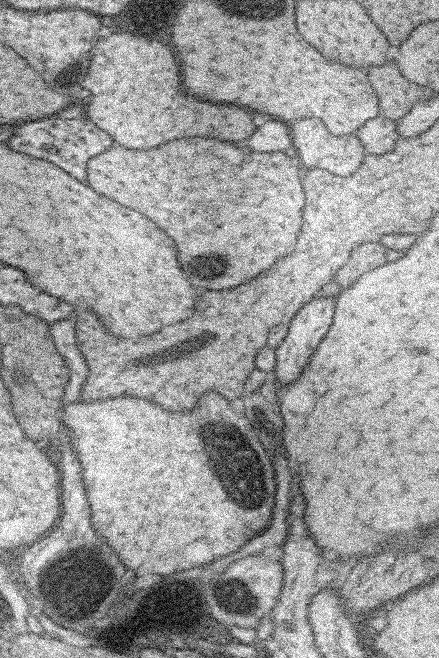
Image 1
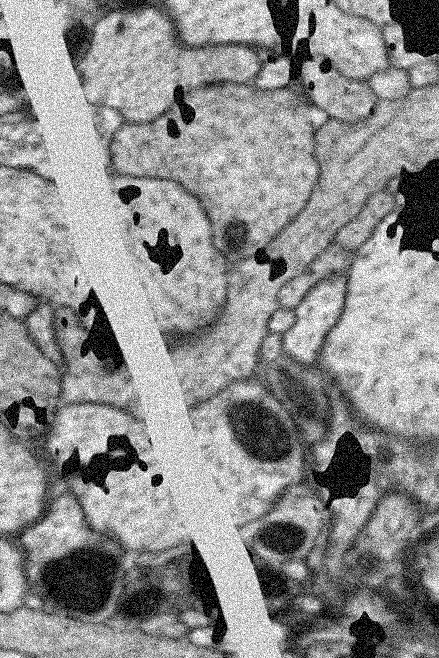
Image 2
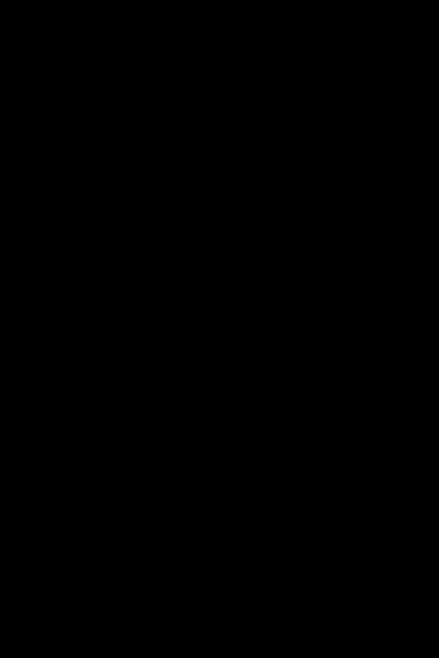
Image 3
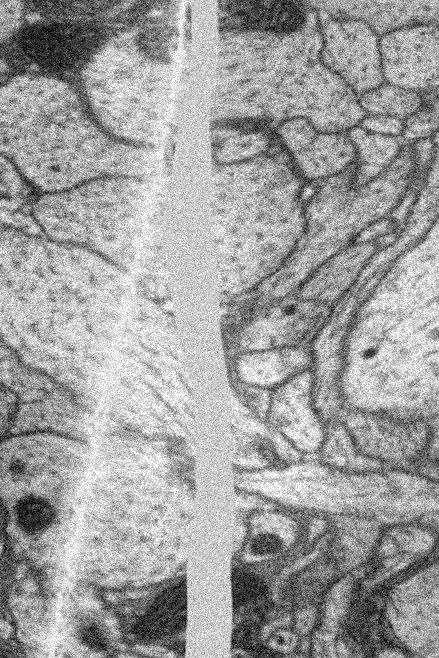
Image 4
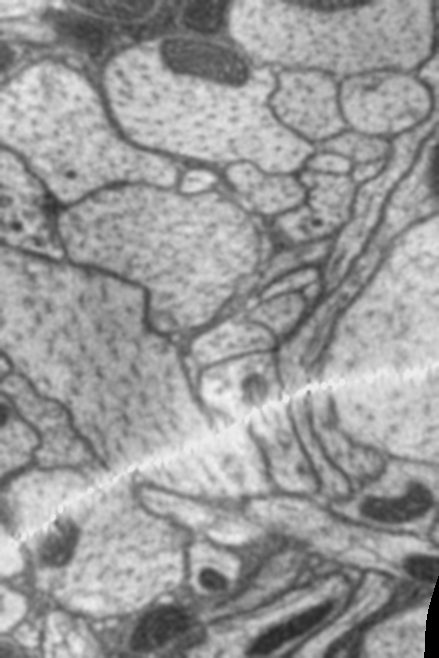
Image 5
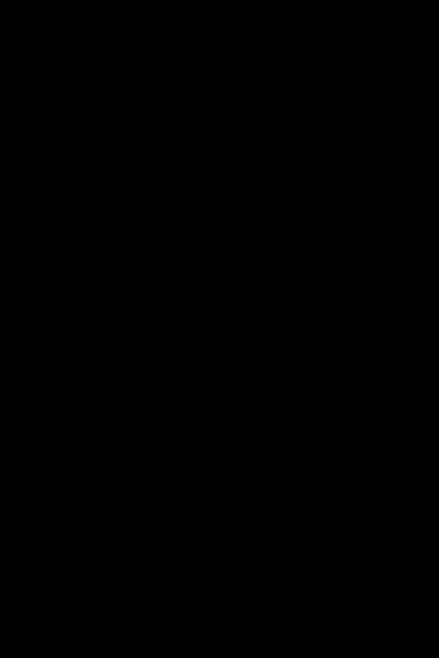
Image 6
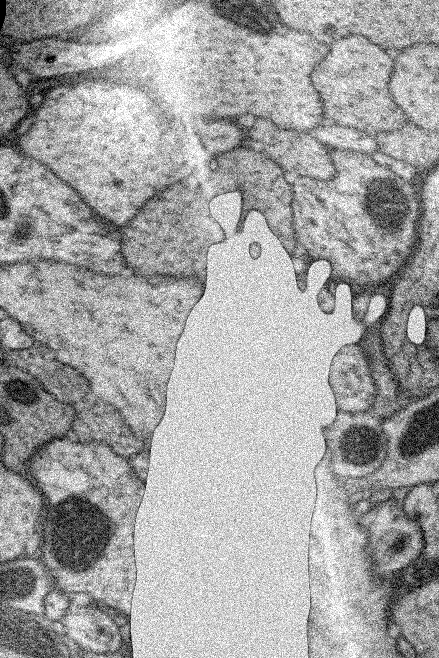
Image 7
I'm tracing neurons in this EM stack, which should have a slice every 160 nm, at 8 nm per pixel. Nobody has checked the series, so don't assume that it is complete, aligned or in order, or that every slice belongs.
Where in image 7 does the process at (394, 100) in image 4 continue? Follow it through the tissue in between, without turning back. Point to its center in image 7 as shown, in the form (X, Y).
(423, 149)

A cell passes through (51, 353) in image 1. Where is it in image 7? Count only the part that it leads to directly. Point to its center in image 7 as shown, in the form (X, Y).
(29, 416)

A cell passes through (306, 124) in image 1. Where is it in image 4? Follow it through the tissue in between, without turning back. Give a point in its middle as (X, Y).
(318, 155)

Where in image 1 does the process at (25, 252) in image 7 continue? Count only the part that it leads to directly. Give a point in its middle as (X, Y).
(68, 143)

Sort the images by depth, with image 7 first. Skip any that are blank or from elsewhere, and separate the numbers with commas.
7, 5, 4, 2, 1

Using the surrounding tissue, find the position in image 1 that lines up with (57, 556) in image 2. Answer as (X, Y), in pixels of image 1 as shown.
(56, 577)

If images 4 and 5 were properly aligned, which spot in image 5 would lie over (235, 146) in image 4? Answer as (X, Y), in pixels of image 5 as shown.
(199, 178)

